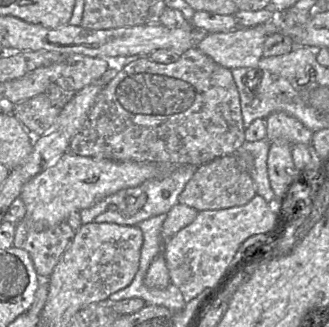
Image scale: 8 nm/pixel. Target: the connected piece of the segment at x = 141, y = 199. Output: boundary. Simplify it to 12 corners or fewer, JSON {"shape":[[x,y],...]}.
{"shape":[[199,166],[121,189],[79,211],[92,223],[109,205],[127,226],[166,214]]}

